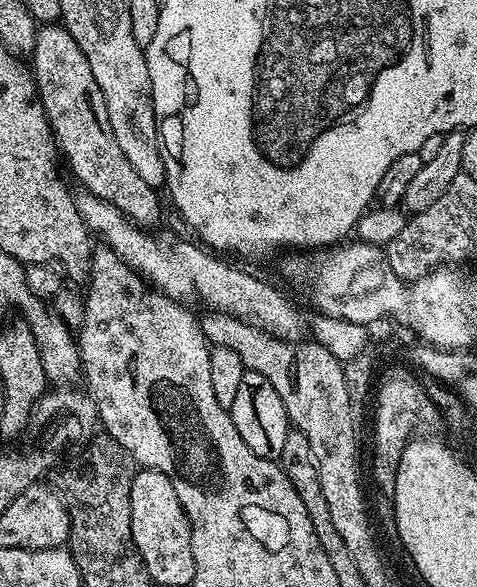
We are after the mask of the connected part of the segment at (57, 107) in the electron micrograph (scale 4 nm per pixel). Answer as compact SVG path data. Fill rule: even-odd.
M45 25L38 30L31 56L31 74L33 82L37 84L37 98L49 119L49 128L53 131L60 154L69 162L74 177L81 182L80 186L95 197L115 205L115 209L122 211L138 227L156 228L156 223L161 219L158 188L147 185L147 181L135 173L135 165L127 161L123 149L119 149L119 141L115 141L115 133L111 133L111 121L107 121L107 101L103 101L103 89L99 89L99 81L95 81L95 73L91 73L91 65L87 65L83 49L79 49L75 37L71 37L64 25Z

